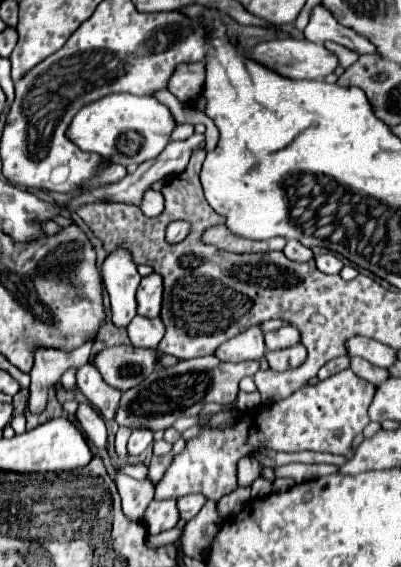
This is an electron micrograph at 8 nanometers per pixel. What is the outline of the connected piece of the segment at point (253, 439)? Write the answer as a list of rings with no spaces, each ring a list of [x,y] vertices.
[[[342,370],[326,380],[320,380],[316,386],[304,386],[296,390],[292,396],[284,400],[276,400],[272,404],[260,404],[248,412],[242,412],[230,426],[210,428],[200,432],[200,440],[192,438],[186,442],[186,448],[174,458],[172,466],[166,470],[162,482],[156,486],[156,500],[182,498],[188,494],[204,494],[208,500],[218,502],[226,492],[234,492],[238,488],[236,482],[236,464],[240,458],[256,454],[262,448],[274,452],[330,452],[346,456],[348,460],[354,456],[354,438],[368,426],[368,406],[376,394],[376,386],[368,380],[358,378],[352,370]]]

